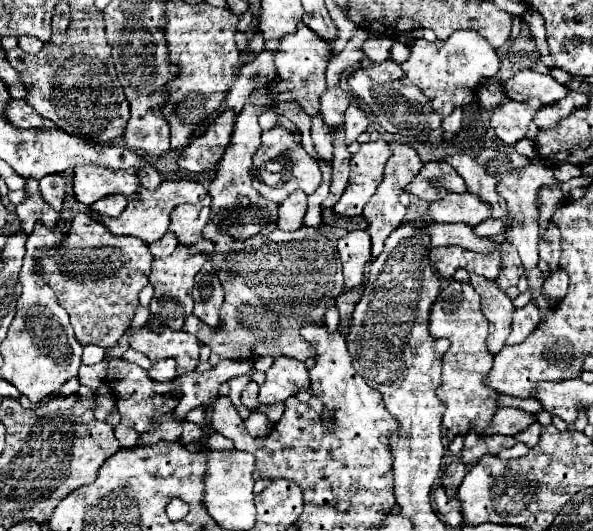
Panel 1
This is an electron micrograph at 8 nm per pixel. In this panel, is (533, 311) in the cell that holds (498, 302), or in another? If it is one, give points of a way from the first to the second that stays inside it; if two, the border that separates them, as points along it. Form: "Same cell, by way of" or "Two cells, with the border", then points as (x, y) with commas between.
Two cells, with the border (506, 345), (508, 333), (510, 333), (511, 331), (511, 324), (516, 310)

